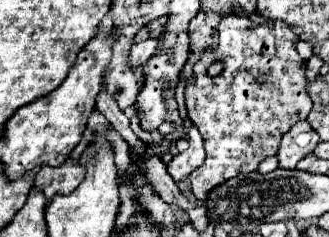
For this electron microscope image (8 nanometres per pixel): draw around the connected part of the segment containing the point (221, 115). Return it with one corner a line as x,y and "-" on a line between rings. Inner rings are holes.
226,16
218,24
218,34
218,48
208,50
206,56
200,58
200,62
194,66
196,82
194,86
186,88
188,118
198,126
206,150
204,164
190,174
192,192
198,200
206,200
206,194
214,186
238,176
240,172
256,170
264,158
274,156
278,152
282,136
290,130
290,126
294,126
294,122
298,120
306,120
312,110
312,100
306,90
306,60
302,60
296,50
296,42
300,38
294,32
294,26
282,20
270,20
262,26
248,28
242,16
-
218,60
224,64
224,70
218,76
208,76
206,68

